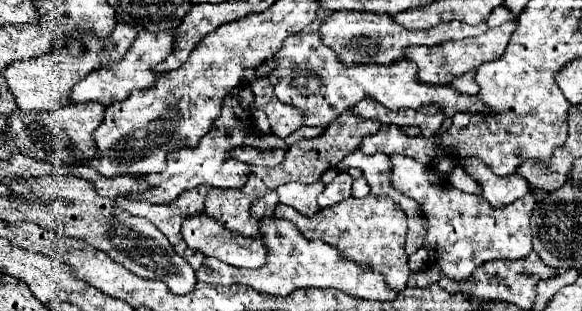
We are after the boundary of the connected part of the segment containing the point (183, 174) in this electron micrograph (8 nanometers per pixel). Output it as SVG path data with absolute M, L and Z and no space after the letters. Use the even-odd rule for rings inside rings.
M248 127L244 131L240 131L240 129L214 129L206 137L202 137L194 149L186 147L186 149L170 151L168 153L168 167L164 173L150 173L150 175L138 177L140 181L146 181L150 185L148 191L130 193L130 195L122 195L122 197L126 197L128 201L150 201L156 205L166 205L166 203L176 201L180 197L180 193L194 189L198 185L216 185L220 189L242 187L246 183L246 173L250 171L250 167L246 163L230 157L230 149L234 149L234 145L254 145L258 149L286 149L284 139L278 139L272 133L264 135L256 127Z

